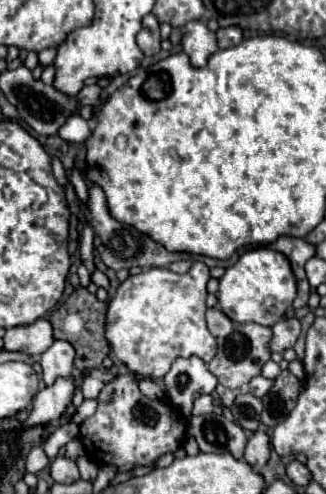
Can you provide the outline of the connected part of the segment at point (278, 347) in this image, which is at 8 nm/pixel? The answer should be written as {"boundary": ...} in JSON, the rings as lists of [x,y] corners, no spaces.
{"boundary":[[[284,318],[272,326],[272,340],[270,352],[284,352],[292,348],[300,336],[300,320],[298,318]]]}

